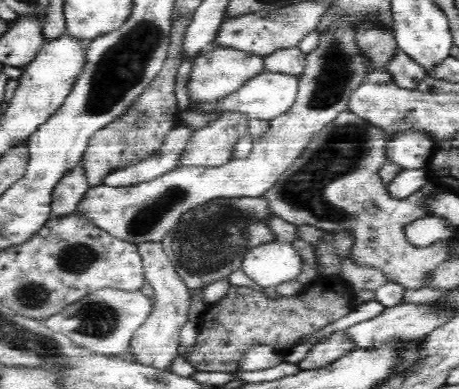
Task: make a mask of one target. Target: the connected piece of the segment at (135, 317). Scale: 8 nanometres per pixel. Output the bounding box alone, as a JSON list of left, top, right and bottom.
[43,288,153,356]

